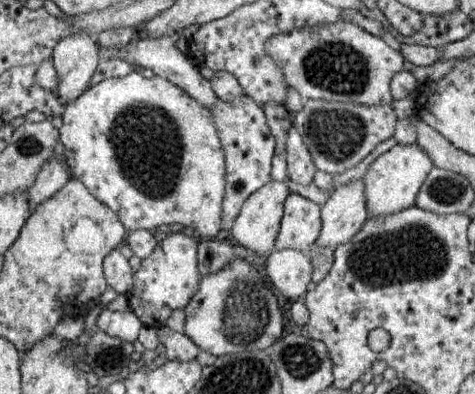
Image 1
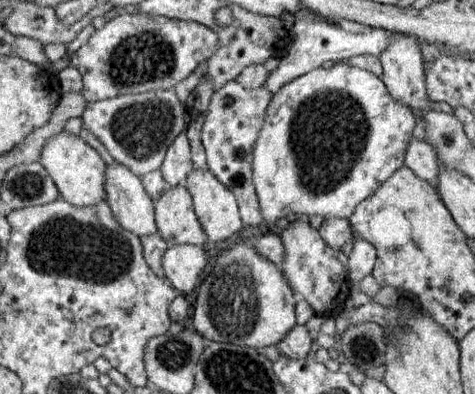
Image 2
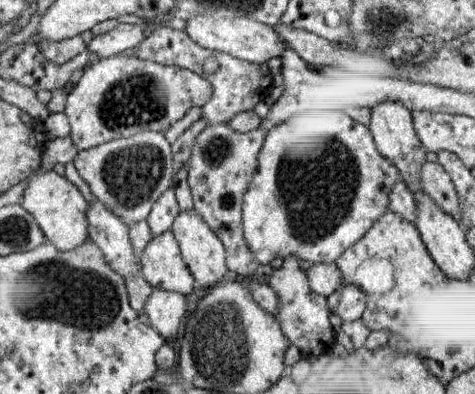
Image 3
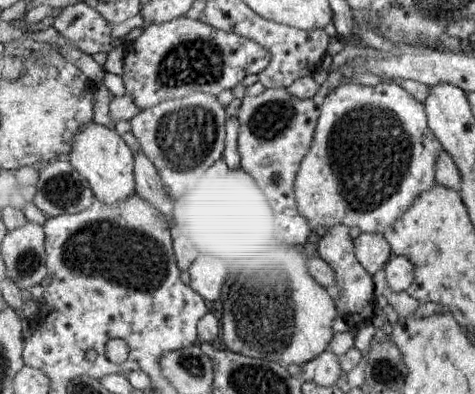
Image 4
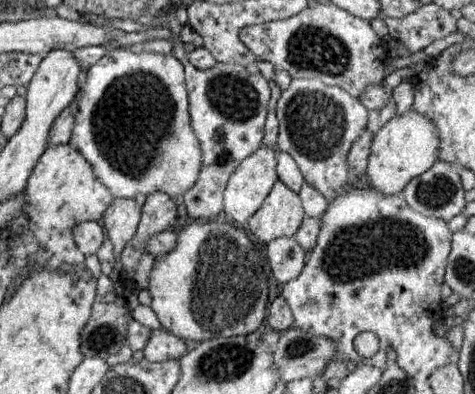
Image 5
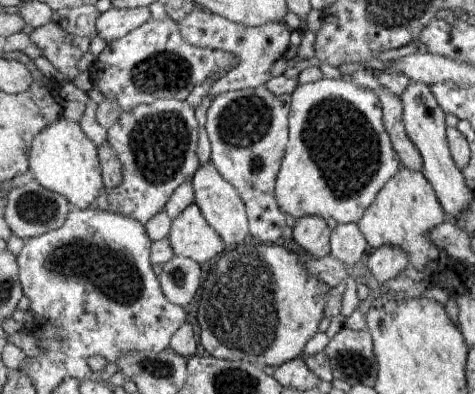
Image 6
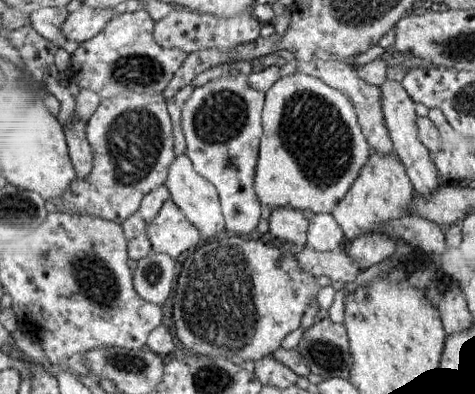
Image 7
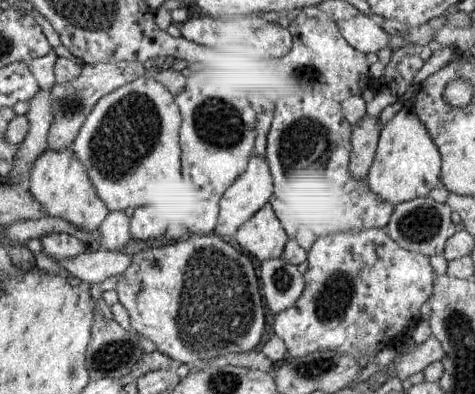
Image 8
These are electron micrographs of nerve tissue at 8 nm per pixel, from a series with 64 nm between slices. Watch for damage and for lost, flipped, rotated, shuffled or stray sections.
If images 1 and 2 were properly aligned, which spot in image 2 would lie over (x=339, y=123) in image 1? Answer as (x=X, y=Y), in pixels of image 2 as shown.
(x=136, y=118)

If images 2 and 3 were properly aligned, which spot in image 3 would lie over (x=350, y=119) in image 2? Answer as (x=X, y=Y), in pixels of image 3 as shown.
(x=338, y=167)

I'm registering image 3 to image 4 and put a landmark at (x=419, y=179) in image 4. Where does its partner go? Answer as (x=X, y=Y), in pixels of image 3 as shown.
(x=369, y=204)

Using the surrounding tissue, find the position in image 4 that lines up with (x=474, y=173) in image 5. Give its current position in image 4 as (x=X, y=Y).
(x=26, y=170)

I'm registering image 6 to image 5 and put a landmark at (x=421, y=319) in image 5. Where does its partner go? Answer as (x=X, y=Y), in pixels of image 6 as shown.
(x=43, y=335)

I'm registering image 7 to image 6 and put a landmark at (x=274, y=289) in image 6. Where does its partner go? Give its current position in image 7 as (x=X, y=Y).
(x=251, y=285)

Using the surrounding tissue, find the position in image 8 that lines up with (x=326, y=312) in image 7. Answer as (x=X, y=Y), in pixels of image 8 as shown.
(x=109, y=314)

